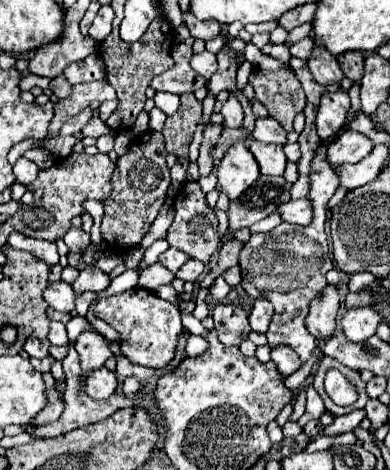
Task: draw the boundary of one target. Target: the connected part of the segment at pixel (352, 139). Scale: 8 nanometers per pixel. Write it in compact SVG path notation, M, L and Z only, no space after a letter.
M343 131L333 143L327 145L327 159L329 165L339 167L341 163L357 163L369 155L373 143L355 131Z

